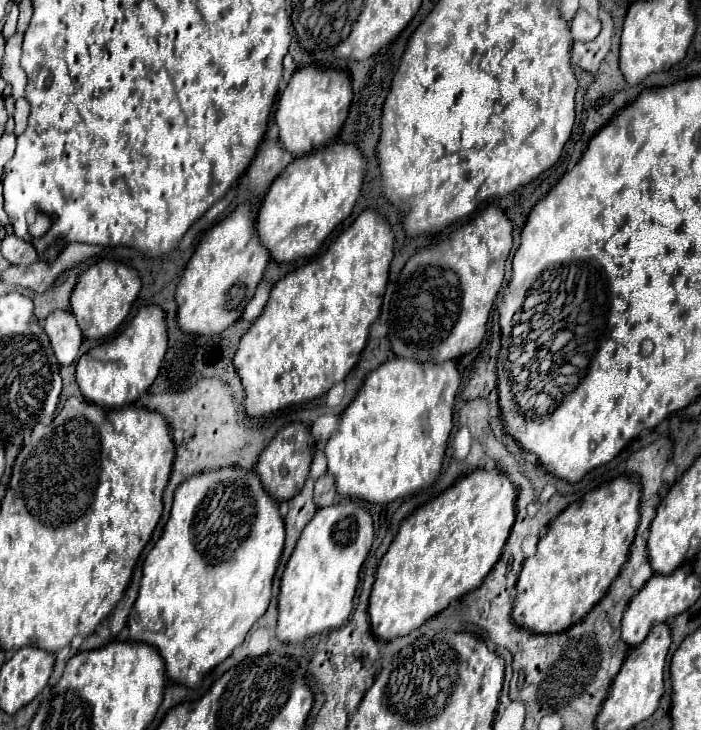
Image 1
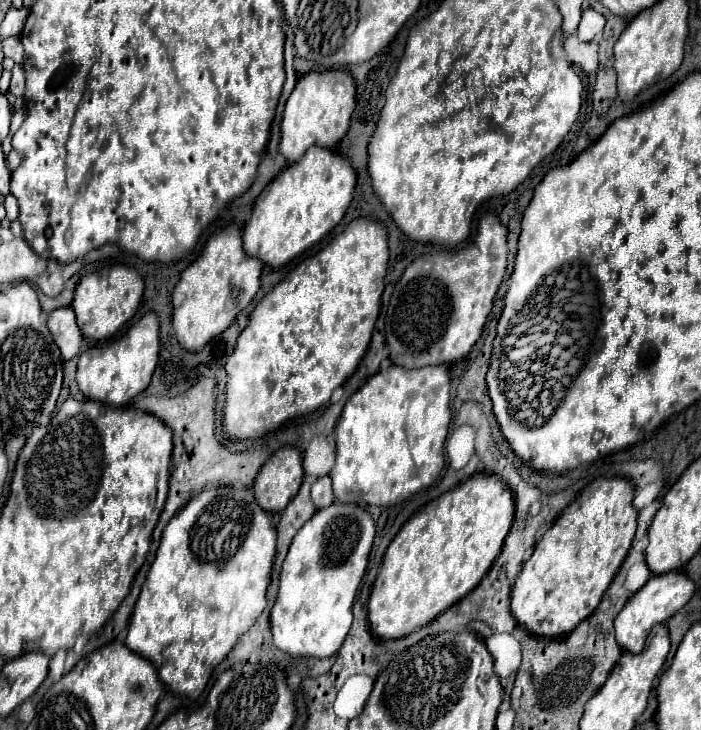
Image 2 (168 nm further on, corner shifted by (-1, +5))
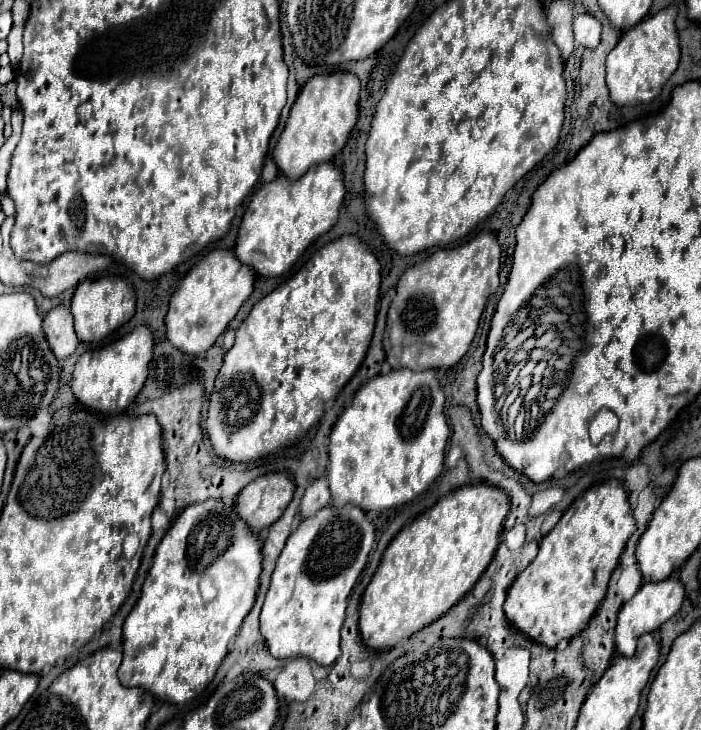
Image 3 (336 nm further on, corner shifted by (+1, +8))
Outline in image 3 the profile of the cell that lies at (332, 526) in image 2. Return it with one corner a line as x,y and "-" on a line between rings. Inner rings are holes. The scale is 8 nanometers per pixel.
325,506
299,524
277,560
261,610
261,634
273,658
305,656
321,666
337,660
347,598
367,564
373,542
375,526
361,508

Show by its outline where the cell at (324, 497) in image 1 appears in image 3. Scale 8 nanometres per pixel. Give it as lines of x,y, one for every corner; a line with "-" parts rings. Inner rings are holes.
317,478
307,490
305,490
305,496
301,500
301,514
303,518
309,518
313,516
317,510
329,506
331,502
331,496
329,496
329,484
325,478

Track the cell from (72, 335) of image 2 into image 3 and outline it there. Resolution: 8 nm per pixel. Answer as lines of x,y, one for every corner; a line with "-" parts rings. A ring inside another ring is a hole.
55,306
43,320
43,332
57,358
69,358
79,346
69,306

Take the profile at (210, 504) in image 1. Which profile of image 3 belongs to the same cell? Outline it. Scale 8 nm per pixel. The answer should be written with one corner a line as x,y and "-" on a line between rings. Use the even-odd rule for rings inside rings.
209,498
209,500
205,500
205,502
191,504
191,506
183,508
183,510
181,510
181,516
177,516
177,520
171,524
171,528
169,528
167,534
163,536
161,544
157,546
157,552
155,552
155,556
153,556
153,566
151,566
151,570
149,570
149,574
147,574
147,578
145,578
145,582
143,582
141,598
139,598
139,602
135,604
135,608
131,610
131,614
127,616
125,624
123,624
123,654
125,654
125,658
123,658
123,664
121,664
121,668
119,668
119,680
121,680
121,684
123,684
125,688
141,686
141,688
149,690
151,694
155,694
157,698
161,698
161,700
165,700
165,702
171,702
171,704
179,704
179,706
185,704
185,702
189,702
189,700
193,700
195,696
199,696
199,694
207,688
207,684
213,680
215,670
219,668
221,660
223,660
223,658
227,656
227,652
229,652
231,640
233,640
235,634
239,632
239,628
241,628
245,616
249,614
249,608
255,604
255,596
257,596
257,588
259,588
259,574
261,574
261,542
259,542
259,534
253,532
253,530
249,528
249,524
245,524
245,520
241,520
241,518
237,516
235,504
227,504
227,502
223,502
223,500
213,500
213,498
-
205,576
209,576
209,578
215,580
215,590
217,590
215,598
209,600
209,602
203,600
203,596
201,596
201,592
199,592
199,582
201,582
201,578
205,578

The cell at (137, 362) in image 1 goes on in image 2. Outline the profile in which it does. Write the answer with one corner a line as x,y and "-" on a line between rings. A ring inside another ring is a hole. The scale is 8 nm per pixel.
155,313
143,315
121,339
107,345
97,345
79,357
77,385
91,401
123,407
135,395
147,389
159,361
159,323

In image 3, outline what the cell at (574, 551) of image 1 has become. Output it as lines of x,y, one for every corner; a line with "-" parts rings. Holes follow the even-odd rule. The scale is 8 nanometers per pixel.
619,480
591,486
561,516
557,526
543,536
533,562
519,572
505,600
505,616
517,630
543,646
571,640
585,628
597,604
607,592
607,582
619,564
619,556
635,532
627,490

